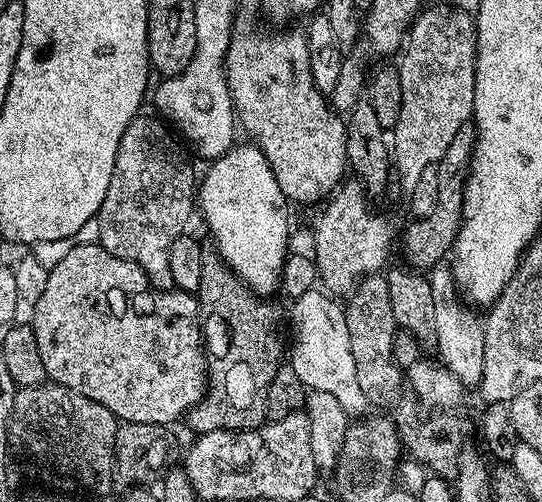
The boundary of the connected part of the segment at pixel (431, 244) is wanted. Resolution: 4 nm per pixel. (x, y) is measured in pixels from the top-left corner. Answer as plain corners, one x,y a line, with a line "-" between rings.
467,123
461,127
449,149
434,166
440,180
440,203
429,217
417,217
404,233
404,257
409,266
417,271
431,271
451,254
456,232
460,229
460,219
464,207
464,182
468,163
472,159
472,148
476,142
476,126

